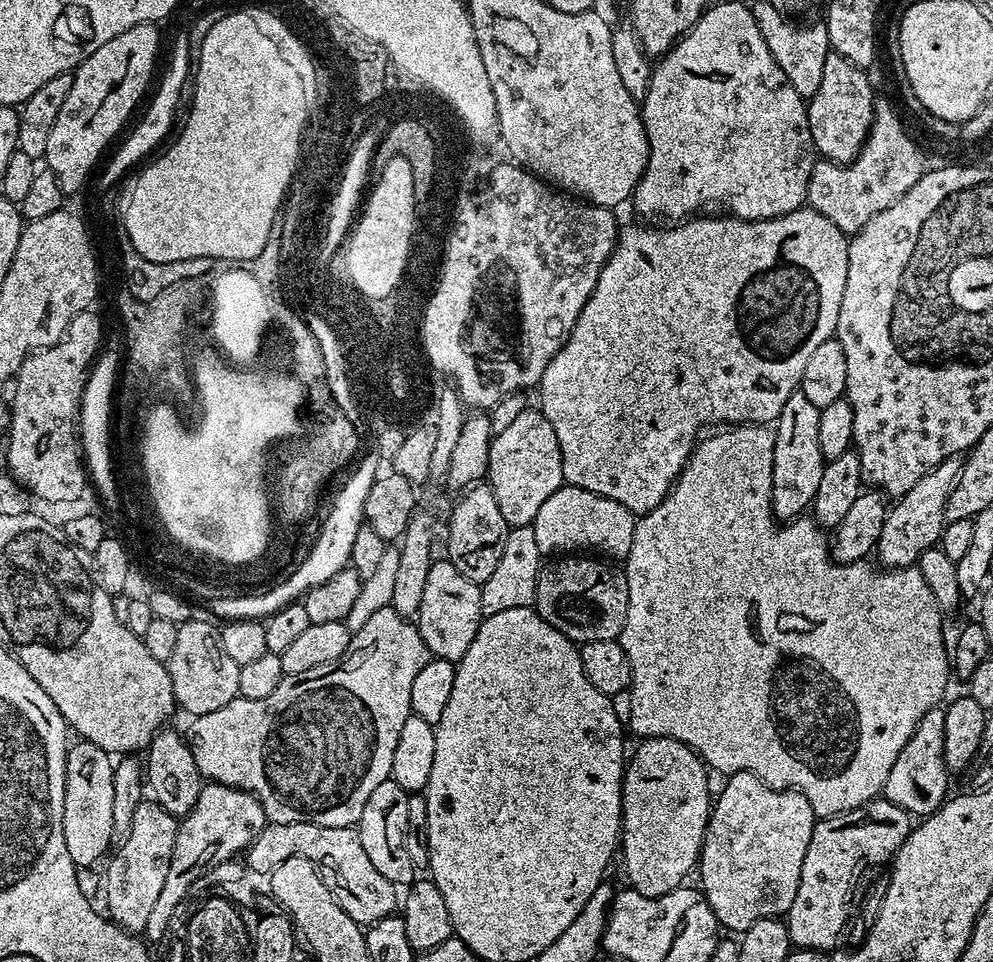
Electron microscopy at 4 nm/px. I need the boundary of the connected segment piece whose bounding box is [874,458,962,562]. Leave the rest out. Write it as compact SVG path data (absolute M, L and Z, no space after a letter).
M959 459L943 460L930 474L926 474L926 478L920 478L905 496L899 497L893 503L896 504L893 508L891 505L887 509L882 534L874 549L877 557L880 555L884 560L900 560L896 562L916 562L924 551L941 543L946 532L944 504L960 477L961 467Z

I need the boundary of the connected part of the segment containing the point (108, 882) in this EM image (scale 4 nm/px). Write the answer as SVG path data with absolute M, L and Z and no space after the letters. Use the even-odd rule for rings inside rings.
M151 798L143 799L134 810L130 838L111 853L108 876L106 872L102 880L102 897L108 903L107 915L116 927L133 934L143 933L154 910L154 902L158 894L162 894L162 886L166 886L166 870L170 870L177 831L177 817L162 810L162 806Z

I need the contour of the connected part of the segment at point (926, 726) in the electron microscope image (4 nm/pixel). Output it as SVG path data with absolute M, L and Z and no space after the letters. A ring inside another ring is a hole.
M940 706L931 708L918 722L914 734L906 742L902 754L898 754L894 766L890 766L890 774L884 783L883 799L894 802L894 806L906 810L916 818L930 816L939 810L949 795L950 773L944 761L945 734L946 714L944 708Z

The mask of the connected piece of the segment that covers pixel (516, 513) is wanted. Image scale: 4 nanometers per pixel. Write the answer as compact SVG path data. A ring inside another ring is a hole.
M525 410L506 426L506 430L493 435L486 480L508 525L512 528L529 527L538 510L542 510L542 502L565 483L558 438L543 412Z

